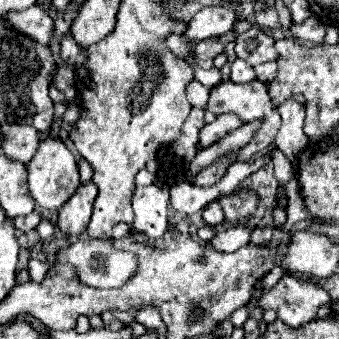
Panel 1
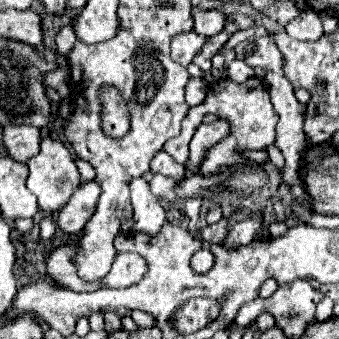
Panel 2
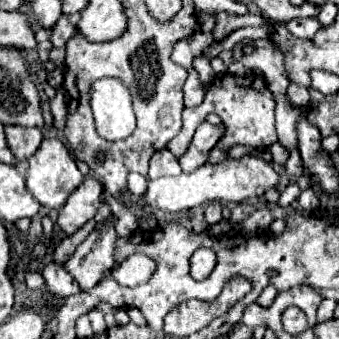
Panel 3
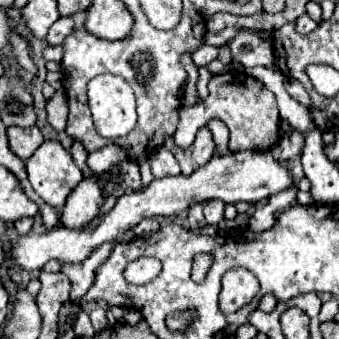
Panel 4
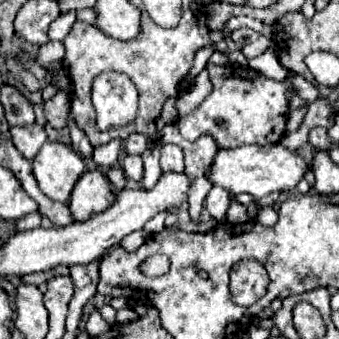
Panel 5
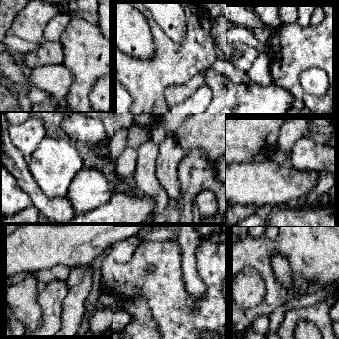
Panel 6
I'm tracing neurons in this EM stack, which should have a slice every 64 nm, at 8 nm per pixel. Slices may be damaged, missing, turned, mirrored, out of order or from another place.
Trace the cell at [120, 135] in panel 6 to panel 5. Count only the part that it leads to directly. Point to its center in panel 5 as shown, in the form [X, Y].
[116, 175]

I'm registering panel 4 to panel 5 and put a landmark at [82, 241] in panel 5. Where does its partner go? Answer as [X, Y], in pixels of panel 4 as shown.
[75, 244]

